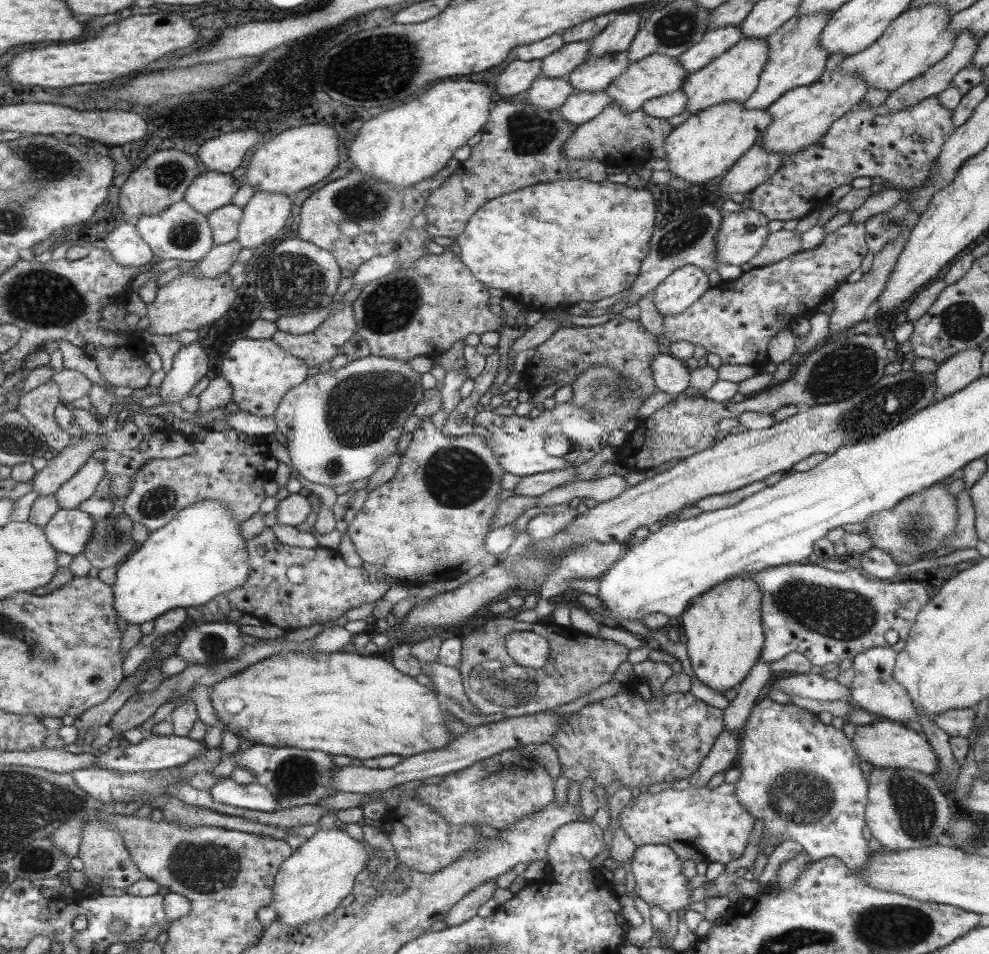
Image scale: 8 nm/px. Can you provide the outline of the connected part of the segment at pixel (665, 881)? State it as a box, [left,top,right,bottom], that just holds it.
[630,844,693,914]

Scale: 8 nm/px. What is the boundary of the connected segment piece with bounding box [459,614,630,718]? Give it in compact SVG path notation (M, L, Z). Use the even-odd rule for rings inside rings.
M512 614L500 615L500 620L489 621L483 627L484 630L476 632L476 636L472 634L466 638L459 666L465 693L482 715L502 713L507 718L524 717L568 704L588 695L592 689L605 682L612 681L618 666L628 660L630 652L628 647L616 641L588 636L572 626L560 626L553 621L546 624L521 622L515 620ZM514 630L532 631L546 637L554 663L547 661L544 668L536 669L522 668L516 664L507 656L504 646L506 636ZM474 642L476 652L480 654L474 653Z

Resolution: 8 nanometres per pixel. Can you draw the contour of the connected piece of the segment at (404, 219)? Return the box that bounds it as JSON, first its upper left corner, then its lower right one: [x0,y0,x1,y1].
[294,158,461,277]

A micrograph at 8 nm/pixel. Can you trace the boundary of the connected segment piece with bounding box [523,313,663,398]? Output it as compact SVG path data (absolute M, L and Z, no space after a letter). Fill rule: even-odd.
M621 313L604 324L576 327L571 325L561 326L557 332L546 342L535 348L535 354L527 361L523 370L527 389L531 394L537 393L541 388L564 382L569 386L575 382L576 376L588 368L608 366L624 376L628 382L638 384L638 396L652 396L657 392L652 367L650 362L663 349L656 338L649 334L640 321L630 320Z

